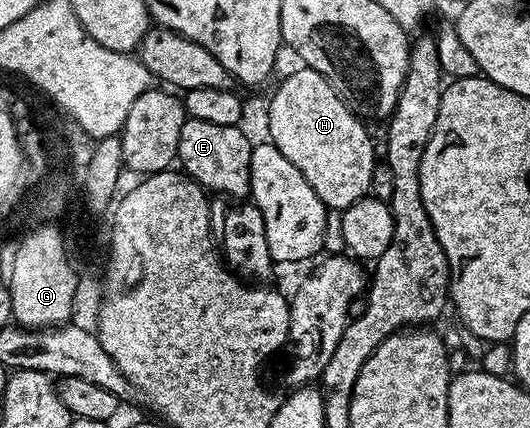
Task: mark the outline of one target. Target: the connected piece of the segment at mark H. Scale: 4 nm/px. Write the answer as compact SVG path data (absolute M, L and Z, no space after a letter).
M300 66L279 88L267 107L267 131L269 141L297 169L301 169L301 177L313 185L313 193L323 206L344 212L349 205L364 198L375 179L375 147L371 144L371 135L363 128L364 120L348 107L347 102L333 89L333 85L321 73L312 67Z

